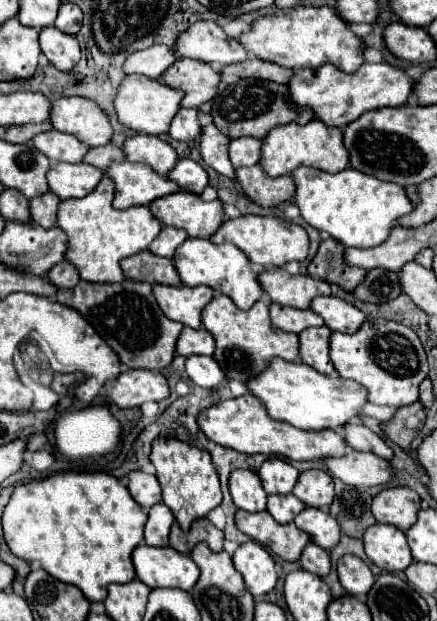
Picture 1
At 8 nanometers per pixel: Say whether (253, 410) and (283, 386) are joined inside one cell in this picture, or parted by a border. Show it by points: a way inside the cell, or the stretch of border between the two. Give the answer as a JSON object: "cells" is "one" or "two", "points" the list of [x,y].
{"cells":"two","points":[[253,395],[256,395],[256,398],[259,398],[260,402],[264,403],[267,413],[273,419],[285,421],[296,427]]}

